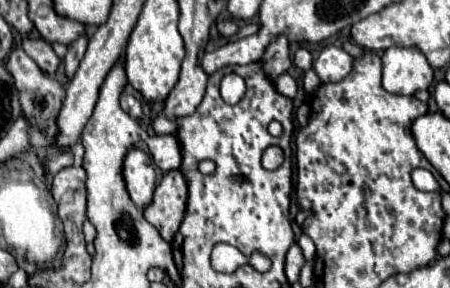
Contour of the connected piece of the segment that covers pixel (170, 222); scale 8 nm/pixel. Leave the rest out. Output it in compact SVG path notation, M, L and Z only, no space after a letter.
M182 170L168 172L154 190L152 204L144 210L144 218L158 228L166 242L172 242L174 234L184 220L188 200L188 182Z

